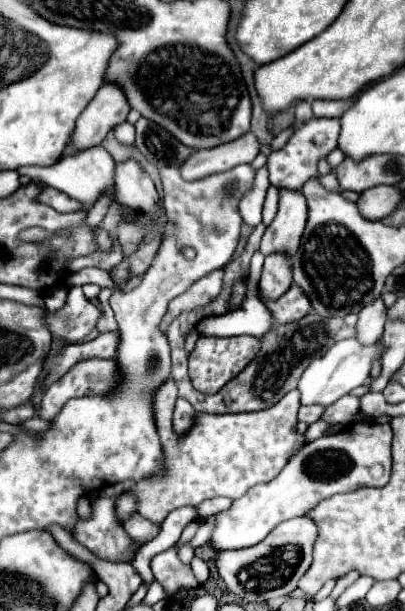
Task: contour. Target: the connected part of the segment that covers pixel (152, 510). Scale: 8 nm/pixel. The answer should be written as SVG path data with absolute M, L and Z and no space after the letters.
M167 381L165 385L159 387L155 395L155 423L163 447L164 470L157 476L146 478L131 489L133 495L139 497L139 515L153 521L155 525L161 525L165 517L179 507L185 505L199 505L205 499L213 497L231 497L239 499L249 491L249 487L259 485L259 483L269 483L271 479L281 473L281 469L287 465L291 457L295 457L303 445L305 445L305 435L297 433L297 411L299 411L299 391L289 391L277 405L265 409L265 411L255 411L255 413L237 413L237 415L197 415L195 425L185 433L183 437L177 437L173 431L173 407L177 401L177 387L173 381Z

